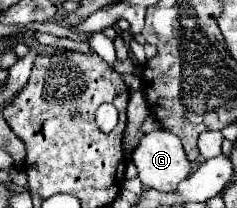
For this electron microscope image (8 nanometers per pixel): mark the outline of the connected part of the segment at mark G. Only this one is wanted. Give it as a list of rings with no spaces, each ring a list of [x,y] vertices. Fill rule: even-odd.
[[[167,130],[145,134],[133,150],[131,160],[139,170],[143,186],[159,192],[173,192],[191,172],[181,140]]]

